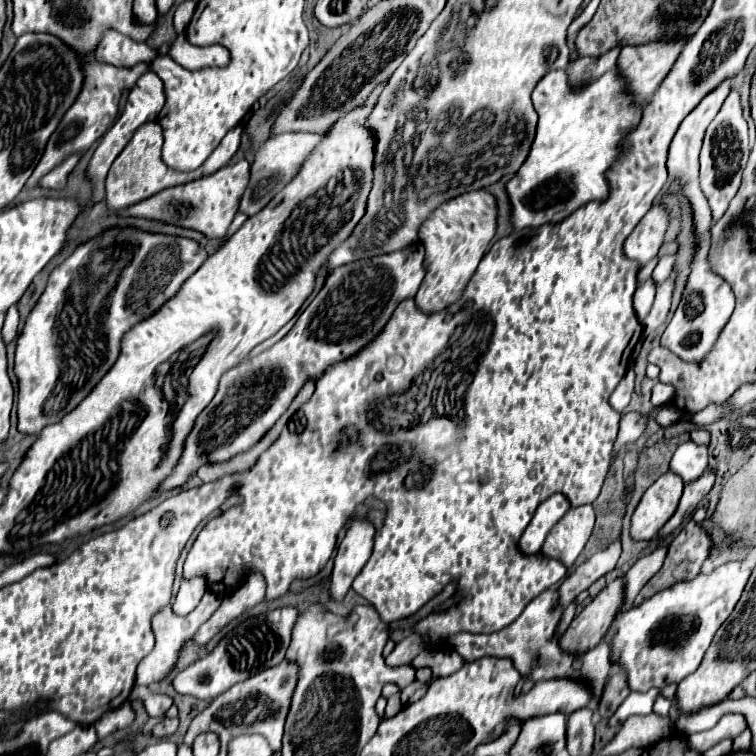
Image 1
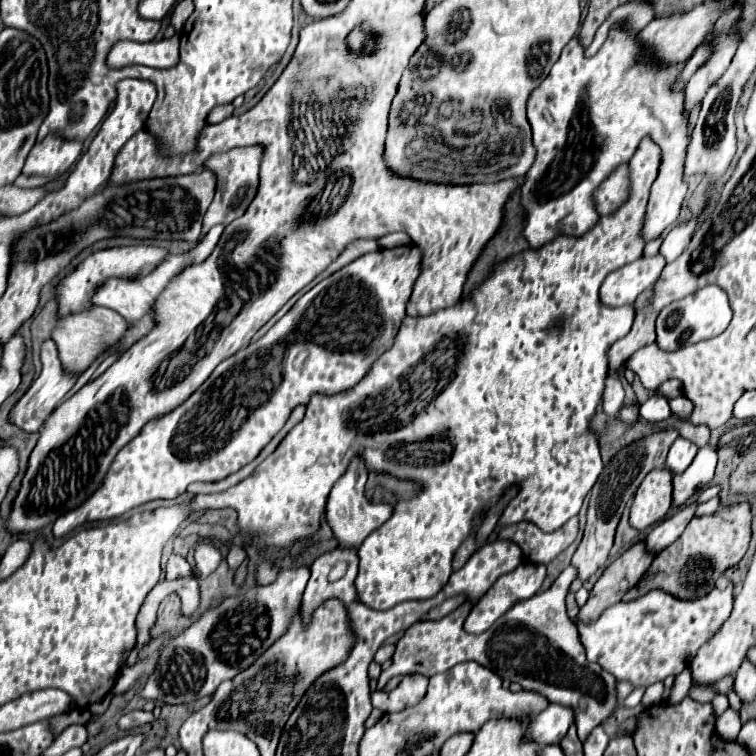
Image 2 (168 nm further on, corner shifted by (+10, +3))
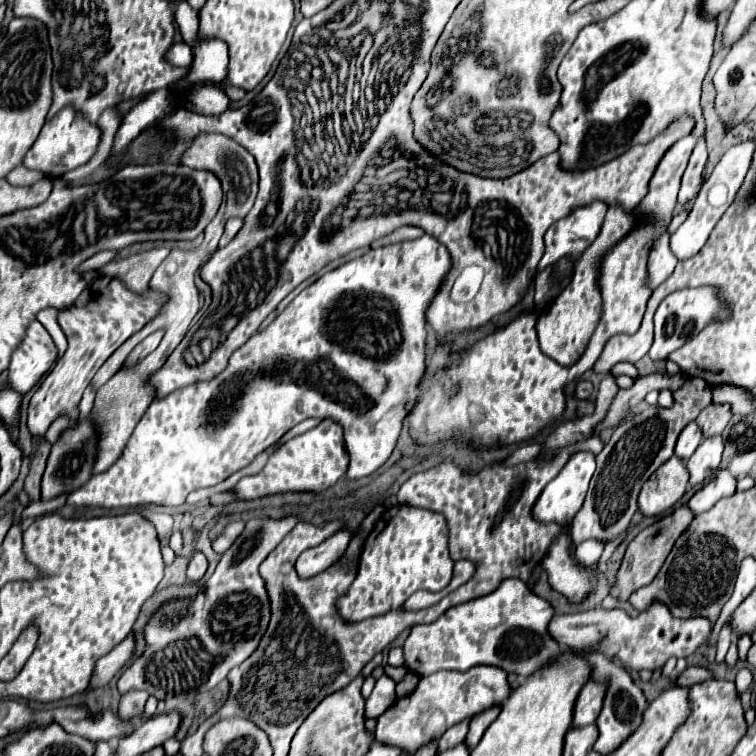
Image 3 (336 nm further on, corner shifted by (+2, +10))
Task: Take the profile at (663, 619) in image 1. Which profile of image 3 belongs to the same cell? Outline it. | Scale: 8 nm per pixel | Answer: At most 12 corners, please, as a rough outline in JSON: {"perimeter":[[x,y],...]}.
{"perimeter":[[664,602],[630,616],[592,608],[554,616],[570,648],[616,648],[630,670],[660,670],[706,644],[708,618]]}

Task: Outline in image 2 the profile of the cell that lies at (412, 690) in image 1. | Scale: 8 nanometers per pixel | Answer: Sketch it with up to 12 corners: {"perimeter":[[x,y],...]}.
{"perimeter":[[406,675],[390,693],[372,691],[370,701],[384,713],[416,705],[428,679]]}

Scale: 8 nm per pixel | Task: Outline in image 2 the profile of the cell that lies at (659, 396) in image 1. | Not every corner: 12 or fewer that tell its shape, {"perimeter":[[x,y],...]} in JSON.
{"perimeter":[[670,379],[656,389],[656,393],[672,399],[682,395],[680,381]]}

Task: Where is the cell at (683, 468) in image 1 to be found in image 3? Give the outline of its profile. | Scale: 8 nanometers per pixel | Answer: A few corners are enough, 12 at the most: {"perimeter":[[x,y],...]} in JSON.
{"perimeter":[[690,422],[676,442],[676,456],[688,460],[702,442],[696,422]]}

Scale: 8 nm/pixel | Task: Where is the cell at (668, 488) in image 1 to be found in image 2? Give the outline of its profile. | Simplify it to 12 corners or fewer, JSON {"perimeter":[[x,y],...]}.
{"perimeter":[[654,469],[630,509],[638,531],[664,519],[672,503],[672,473]]}

